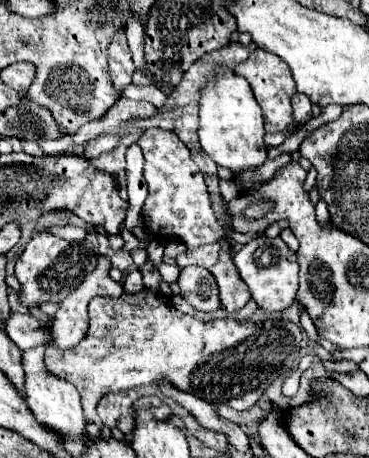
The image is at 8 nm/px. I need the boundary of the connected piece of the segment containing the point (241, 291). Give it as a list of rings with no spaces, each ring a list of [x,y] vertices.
[[[220,238],[218,244],[220,244],[220,258],[210,268],[210,272],[214,274],[218,290],[220,290],[220,306],[226,312],[238,312],[240,308],[244,308],[248,304],[250,290],[244,284],[244,280],[240,278],[234,262],[232,262],[230,242],[226,238]]]

